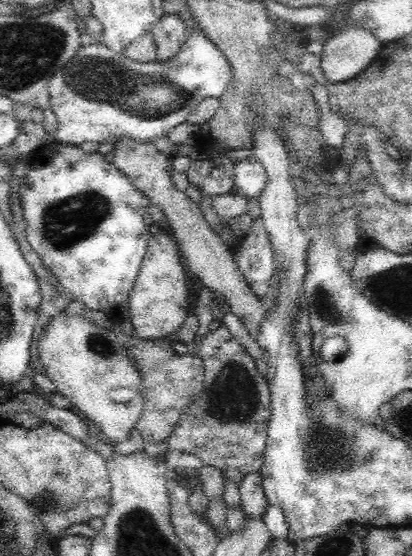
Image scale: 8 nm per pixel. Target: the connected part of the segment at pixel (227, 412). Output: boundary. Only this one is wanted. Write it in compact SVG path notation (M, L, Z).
M223 324L216 331L196 338L195 341L195 354L203 361L205 369L203 389L198 393L196 401L184 409L179 424L166 441L169 449L196 455L204 466L221 469L228 481L237 484L249 473L258 473L263 464L267 425L271 418L269 383L256 368L254 358L247 354L242 344L236 341Z

